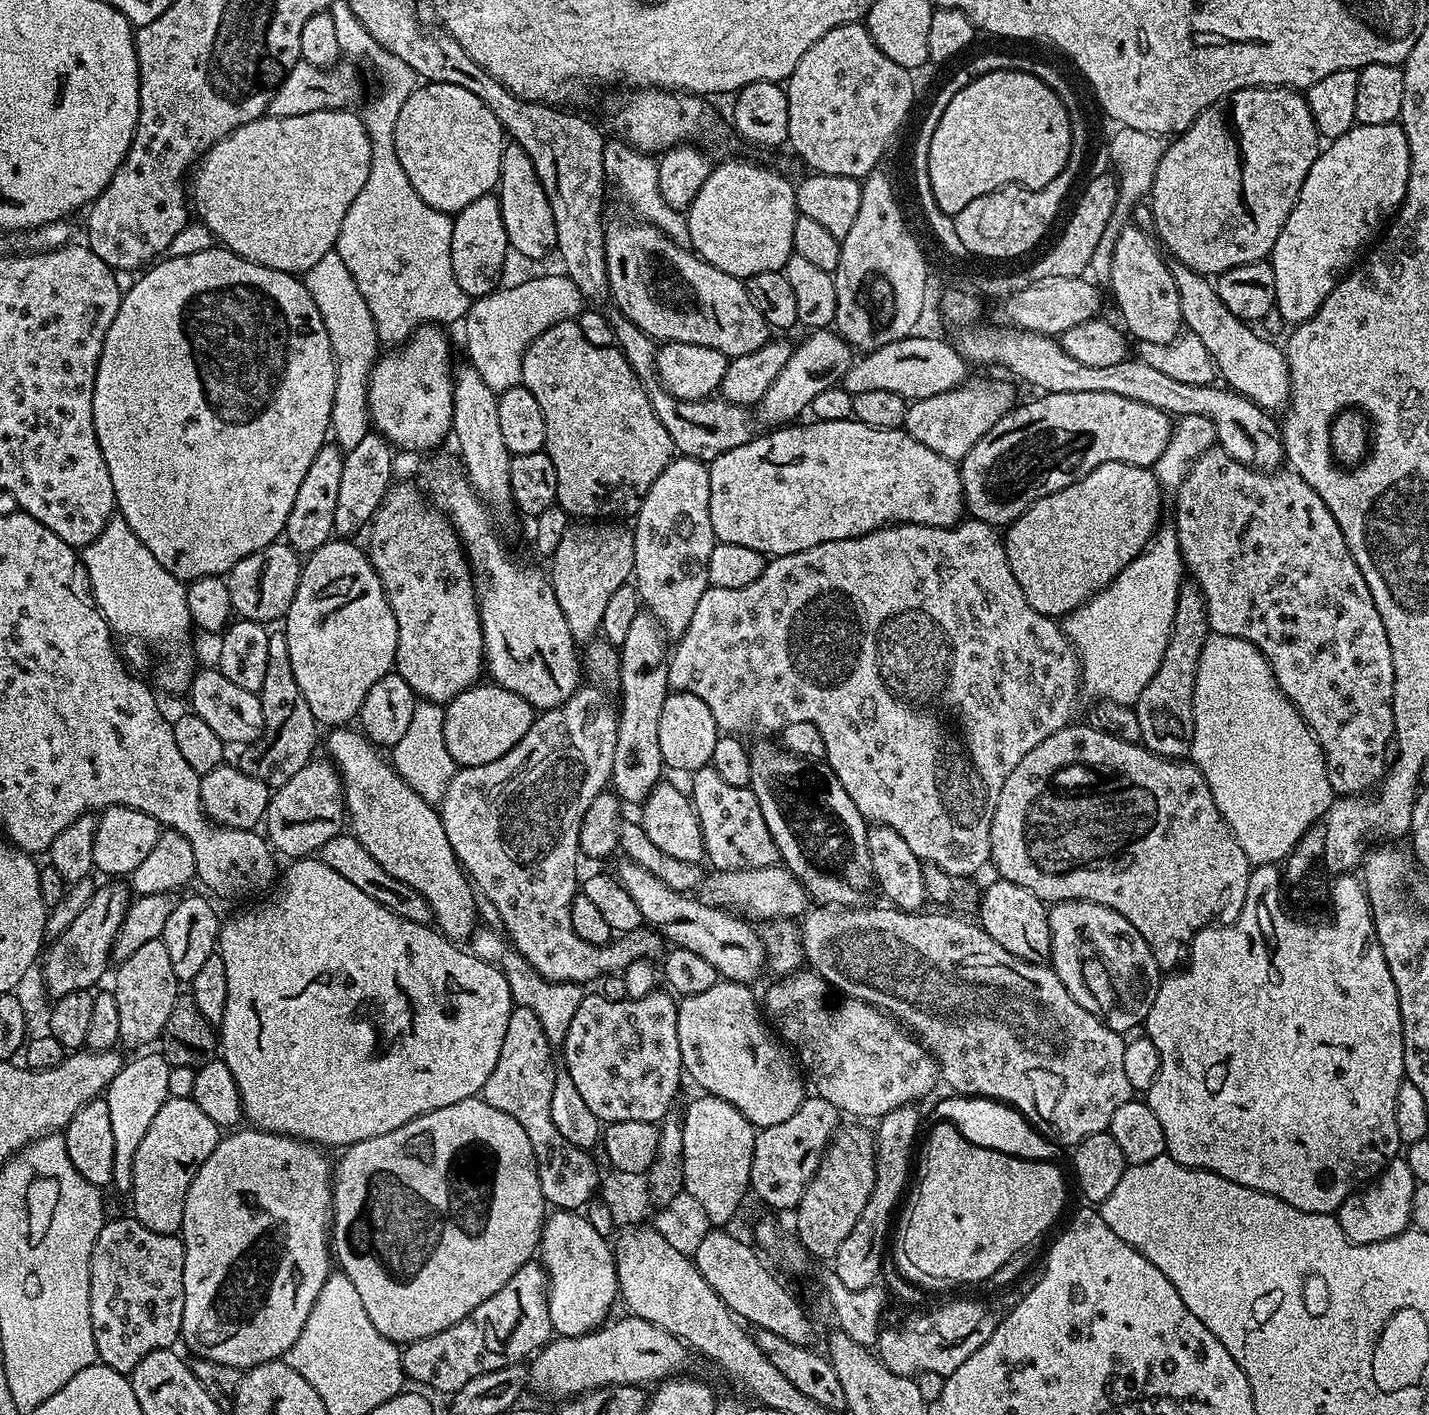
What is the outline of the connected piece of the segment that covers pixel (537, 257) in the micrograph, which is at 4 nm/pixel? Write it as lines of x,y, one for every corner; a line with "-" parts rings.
509,141
503,150
500,163
500,178
496,187
498,194
498,214
503,220
509,247
535,262
543,261
555,249
557,242
557,227
554,223
553,208
550,206
545,188
534,170
530,156
517,143

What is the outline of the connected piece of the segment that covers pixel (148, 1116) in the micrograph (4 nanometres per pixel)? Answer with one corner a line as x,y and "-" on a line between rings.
159,1051
136,1054
132,1061
121,1063
118,1074
109,1082
106,1095
103,1097
106,1106
110,1106
110,1131
114,1133
114,1174
111,1187
124,1194
132,1191
132,1171
134,1170
134,1154
138,1154
146,1130
150,1130
150,1122
154,1122
154,1114
162,1110
162,1106
170,1099
168,1087
172,1084
174,1069
166,1057

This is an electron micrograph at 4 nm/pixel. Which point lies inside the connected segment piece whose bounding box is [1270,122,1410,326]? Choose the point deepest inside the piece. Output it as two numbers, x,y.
1359,179

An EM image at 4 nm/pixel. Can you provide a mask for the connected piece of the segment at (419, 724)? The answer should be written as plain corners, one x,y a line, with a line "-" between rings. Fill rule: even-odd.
420,700
414,706
414,718
410,718
410,727
407,728
406,735
390,748
392,767
427,804
433,806
443,801
452,775
458,771
443,742
443,716
444,708
441,705
434,704
431,700

